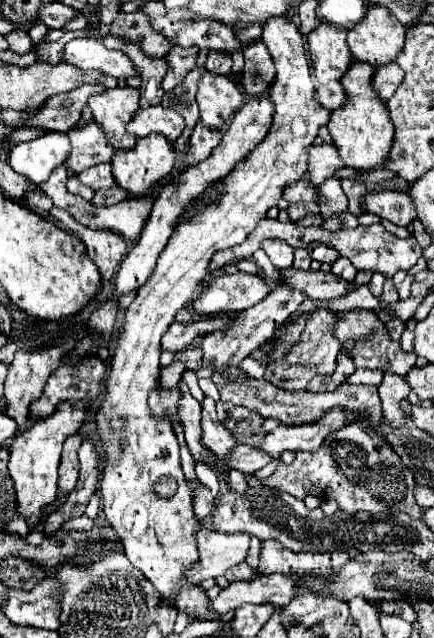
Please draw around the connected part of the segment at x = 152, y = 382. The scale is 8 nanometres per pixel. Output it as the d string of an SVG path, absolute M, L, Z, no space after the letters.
M273 17L263 25L261 41L267 45L275 61L275 71L277 71L275 83L269 89L269 101L275 105L271 129L265 135L265 139L243 161L239 161L235 169L223 179L225 183L217 187L219 193L213 197L213 201L207 199L201 211L197 211L191 219L181 221L177 229L173 231L173 237L169 239L165 253L161 253L161 257L157 259L157 267L153 275L137 291L137 297L125 311L121 333L113 341L113 349L111 349L109 375L105 379L105 397L95 413L97 433L101 437L103 459L105 459L105 467L101 471L101 501L103 501L105 517L111 523L111 527L117 531L117 535L121 537L125 555L131 561L131 565L139 569L153 583L161 599L169 607L173 607L177 615L181 613L193 621L219 621L221 615L209 607L211 599L207 597L205 589L201 585L187 583L183 577L183 571L191 569L199 561L197 539L195 539L199 523L193 513L193 495L191 495L193 489L189 487L181 471L179 441L171 427L171 421L165 417L155 417L147 403L149 393L159 389L159 377L161 377L159 341L165 329L173 323L175 315L187 303L191 303L201 291L201 285L205 283L205 277L209 275L209 265L213 261L213 255L233 245L241 245L245 237L257 227L257 221L263 219L265 213L279 203L283 187L303 177L307 169L307 147L313 145L317 131L323 125L327 125L331 117L331 111L315 101L315 91L313 91L313 83L309 77L309 65L305 57L305 43L303 43L303 37L297 25L285 17Z

